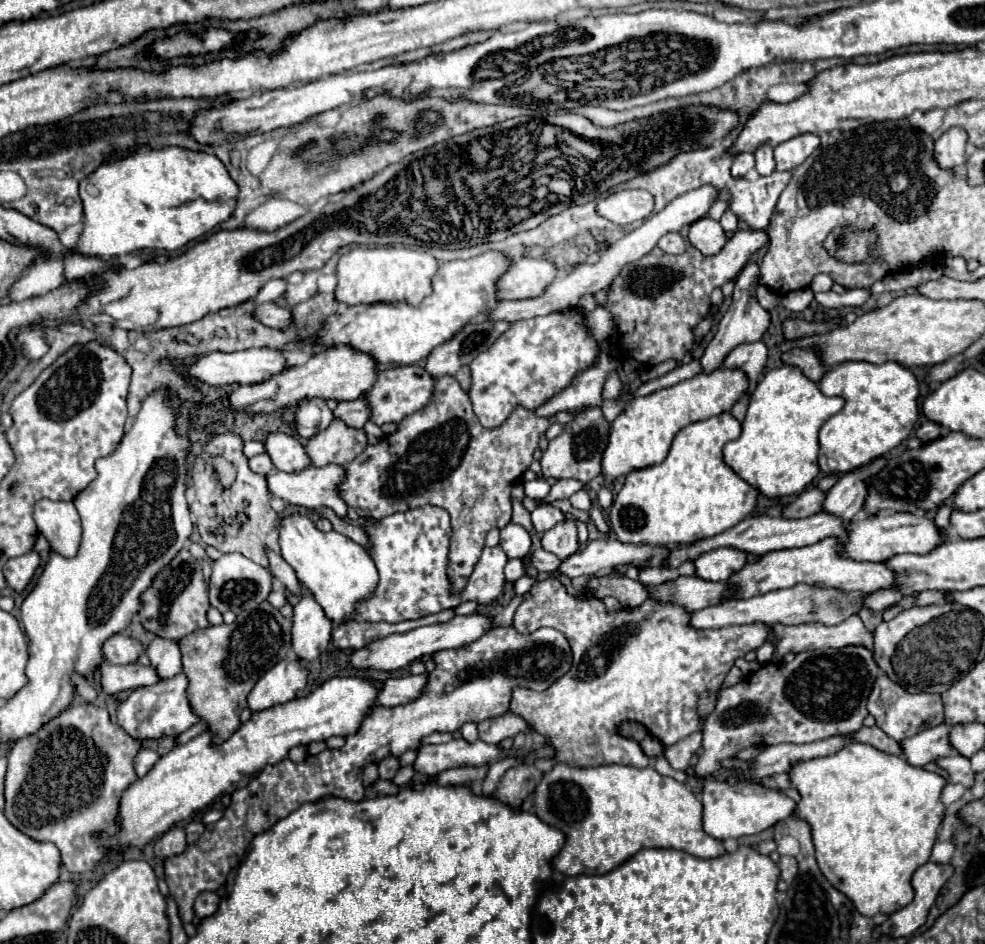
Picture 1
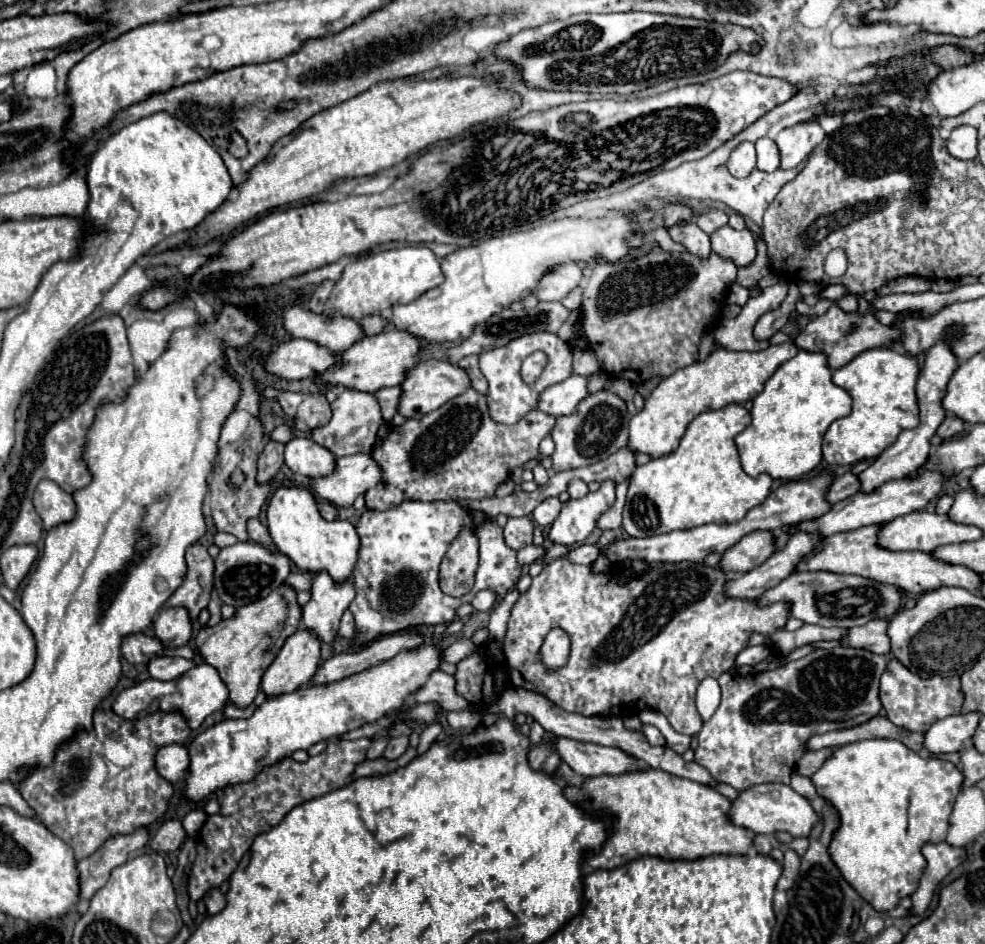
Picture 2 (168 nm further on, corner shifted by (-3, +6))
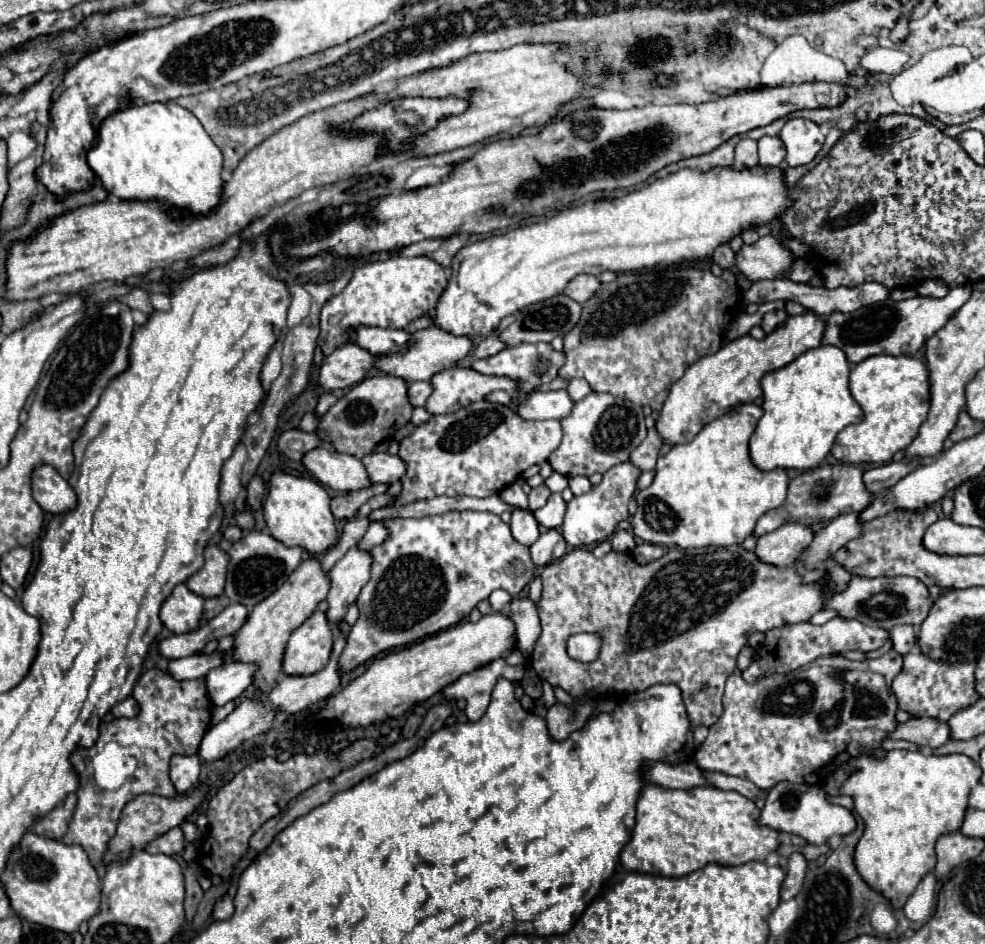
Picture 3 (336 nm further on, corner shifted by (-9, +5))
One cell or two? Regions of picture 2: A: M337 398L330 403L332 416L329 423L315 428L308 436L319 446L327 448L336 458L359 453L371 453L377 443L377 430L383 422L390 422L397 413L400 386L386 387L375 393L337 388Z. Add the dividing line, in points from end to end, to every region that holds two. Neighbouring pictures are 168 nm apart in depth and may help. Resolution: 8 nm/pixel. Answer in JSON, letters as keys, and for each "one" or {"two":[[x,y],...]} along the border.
{"A":{"two":[[374,393],[373,395],[384,421]]}}

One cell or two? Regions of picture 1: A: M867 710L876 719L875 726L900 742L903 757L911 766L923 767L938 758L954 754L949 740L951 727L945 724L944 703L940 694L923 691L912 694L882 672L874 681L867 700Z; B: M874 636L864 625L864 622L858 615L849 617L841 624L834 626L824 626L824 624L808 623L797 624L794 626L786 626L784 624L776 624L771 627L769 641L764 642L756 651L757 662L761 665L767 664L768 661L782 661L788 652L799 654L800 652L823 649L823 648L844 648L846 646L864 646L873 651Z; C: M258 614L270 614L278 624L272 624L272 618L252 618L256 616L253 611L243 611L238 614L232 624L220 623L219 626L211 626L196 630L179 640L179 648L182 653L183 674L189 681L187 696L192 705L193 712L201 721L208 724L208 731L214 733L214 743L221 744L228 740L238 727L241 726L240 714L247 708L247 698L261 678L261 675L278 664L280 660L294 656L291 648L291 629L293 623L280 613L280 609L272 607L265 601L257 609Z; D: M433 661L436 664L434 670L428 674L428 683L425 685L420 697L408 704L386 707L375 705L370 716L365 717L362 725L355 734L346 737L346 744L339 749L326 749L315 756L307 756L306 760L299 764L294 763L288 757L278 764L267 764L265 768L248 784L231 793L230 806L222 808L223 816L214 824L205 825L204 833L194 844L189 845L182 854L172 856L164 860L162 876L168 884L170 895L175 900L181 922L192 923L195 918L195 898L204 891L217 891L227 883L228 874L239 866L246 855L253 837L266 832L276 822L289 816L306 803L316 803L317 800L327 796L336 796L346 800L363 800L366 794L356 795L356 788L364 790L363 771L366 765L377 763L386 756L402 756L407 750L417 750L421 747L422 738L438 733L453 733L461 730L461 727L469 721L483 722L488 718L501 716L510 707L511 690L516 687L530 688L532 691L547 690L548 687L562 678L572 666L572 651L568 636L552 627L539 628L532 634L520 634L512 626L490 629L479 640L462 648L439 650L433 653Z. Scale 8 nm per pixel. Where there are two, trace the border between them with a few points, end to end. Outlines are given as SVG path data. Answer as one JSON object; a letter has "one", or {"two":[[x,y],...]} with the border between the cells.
{"A":{"two":[[944,723],[923,729],[900,742]]},"B":{"two":[[769,639],[775,638],[778,641],[772,653],[774,659]]},"C":"one","D":"one"}

